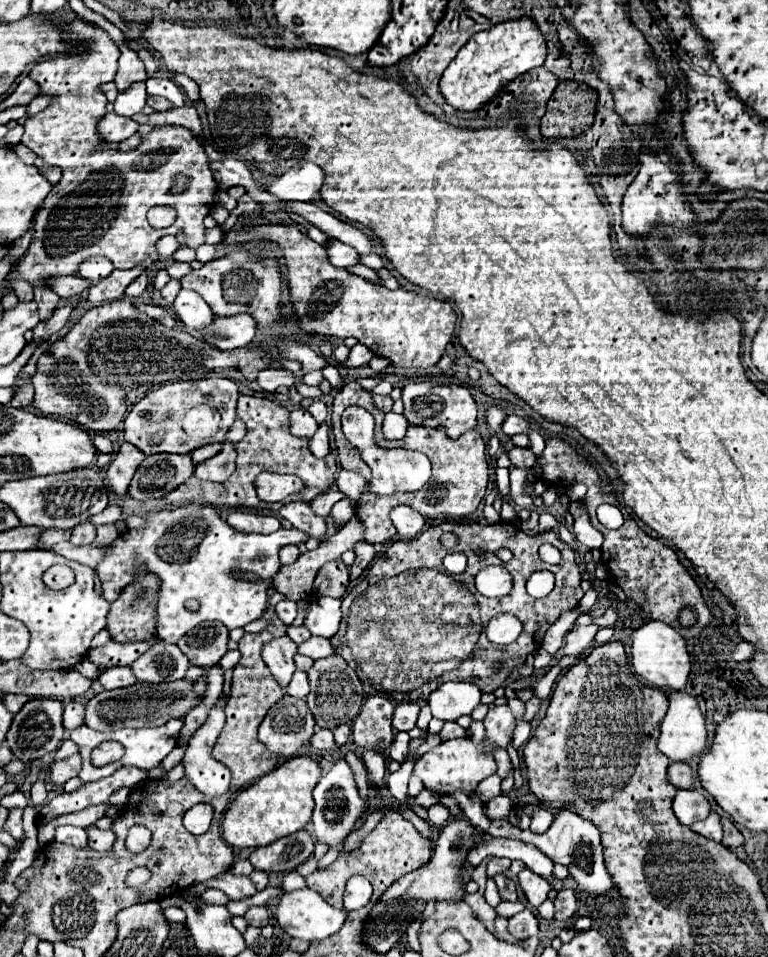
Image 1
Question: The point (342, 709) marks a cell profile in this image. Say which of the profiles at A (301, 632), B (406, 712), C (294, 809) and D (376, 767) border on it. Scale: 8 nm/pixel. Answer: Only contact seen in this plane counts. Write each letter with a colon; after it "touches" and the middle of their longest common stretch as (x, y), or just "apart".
A: apart
B: apart
C: apart
D: apart

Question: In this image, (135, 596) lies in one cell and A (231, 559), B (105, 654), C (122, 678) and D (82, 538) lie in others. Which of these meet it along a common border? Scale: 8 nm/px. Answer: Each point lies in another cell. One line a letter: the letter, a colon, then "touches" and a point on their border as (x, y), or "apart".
A: touches (157, 595)
B: touches (133, 641)
C: apart
D: apart

